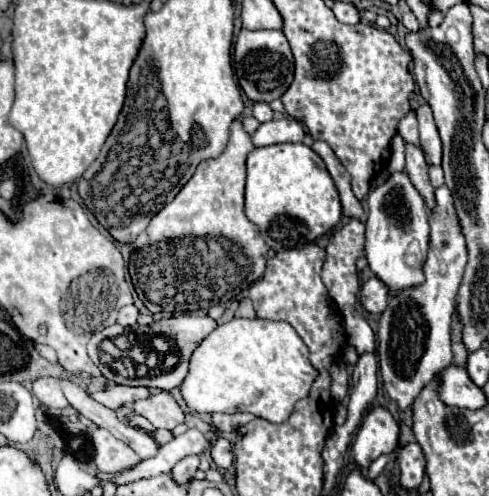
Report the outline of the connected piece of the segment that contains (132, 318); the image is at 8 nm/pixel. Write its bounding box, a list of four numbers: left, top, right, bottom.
[119,305,139,327]

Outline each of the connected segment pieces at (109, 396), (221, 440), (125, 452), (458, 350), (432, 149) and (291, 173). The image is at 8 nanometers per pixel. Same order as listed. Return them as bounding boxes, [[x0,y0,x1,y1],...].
[[91,383,149,409],[211,437,233,469],[91,429,141,475],[453,315,467,365],[417,103,441,165],[245,143,343,251]]

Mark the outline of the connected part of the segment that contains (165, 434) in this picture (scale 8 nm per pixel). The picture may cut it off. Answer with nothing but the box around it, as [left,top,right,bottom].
[137,429,173,445]

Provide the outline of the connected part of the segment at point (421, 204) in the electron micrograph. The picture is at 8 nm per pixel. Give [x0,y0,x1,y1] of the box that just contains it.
[365,171,429,293]

